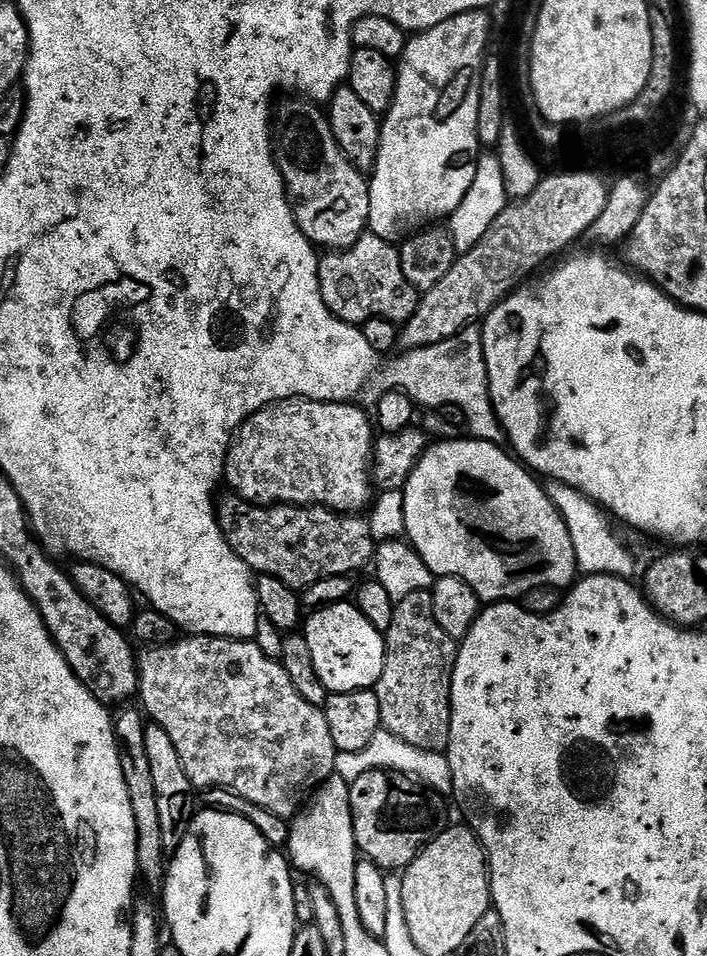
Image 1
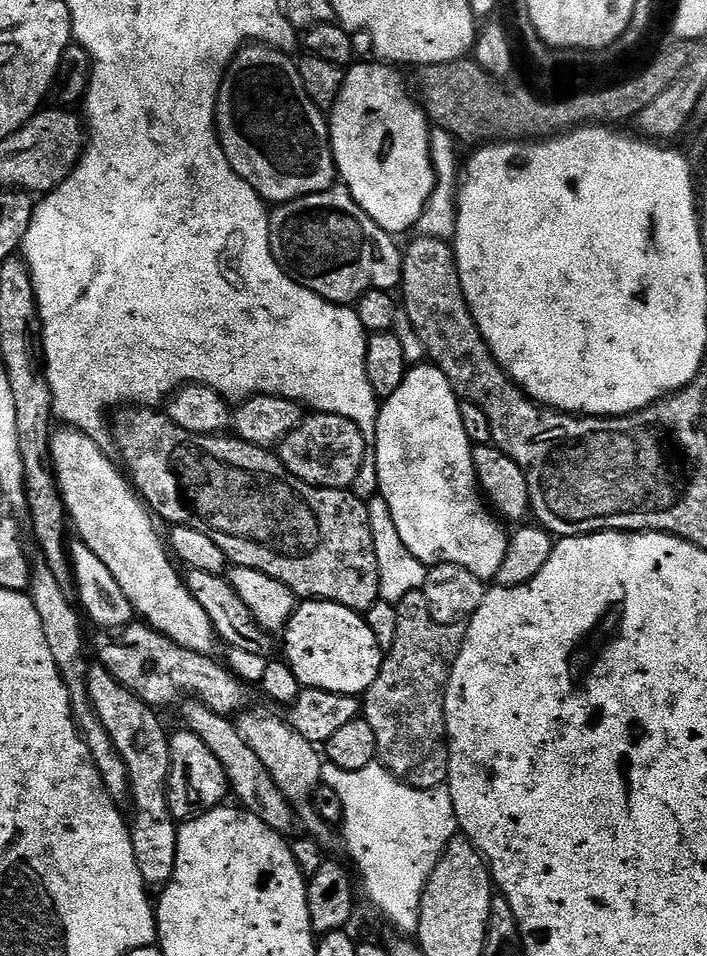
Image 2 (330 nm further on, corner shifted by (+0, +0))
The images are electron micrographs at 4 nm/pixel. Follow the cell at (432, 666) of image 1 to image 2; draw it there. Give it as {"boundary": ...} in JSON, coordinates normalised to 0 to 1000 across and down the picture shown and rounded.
{"boundary":[[[597,617],[574,621],[574,626],[563,629],[560,641],[563,642],[563,663],[557,666],[557,676],[547,679],[546,685],[542,687],[535,709],[521,719],[521,723],[513,725],[512,749],[513,752],[523,755],[523,759],[529,759],[529,772],[535,772],[532,790],[536,798],[542,799],[560,815],[567,816],[570,820],[577,820],[583,824],[621,824],[634,819],[634,760],[631,759],[631,747],[628,746],[628,723],[634,717],[645,685],[651,683],[653,661],[649,656],[638,653],[614,651],[614,642],[608,642],[608,630],[603,630],[603,621]]]}

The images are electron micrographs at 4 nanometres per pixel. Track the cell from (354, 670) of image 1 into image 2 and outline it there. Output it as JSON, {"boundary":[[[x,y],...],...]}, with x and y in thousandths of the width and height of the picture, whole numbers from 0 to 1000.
{"boundary":[[[436,628],[426,631],[402,656],[399,668],[400,689],[416,701],[421,713],[430,720],[454,720],[463,724],[509,728],[521,723],[521,719],[532,712],[537,704],[540,680],[529,663],[523,663],[523,655],[513,643],[499,636],[474,632],[471,628]]]}

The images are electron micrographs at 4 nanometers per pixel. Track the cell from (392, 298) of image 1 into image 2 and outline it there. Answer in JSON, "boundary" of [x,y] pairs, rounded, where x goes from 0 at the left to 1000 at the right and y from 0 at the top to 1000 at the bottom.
{"boundary":[[[485,195],[386,217],[379,235],[385,265],[403,285],[470,318],[498,320],[523,303],[554,305],[567,300],[567,256],[554,252],[556,244],[540,241]]]}

